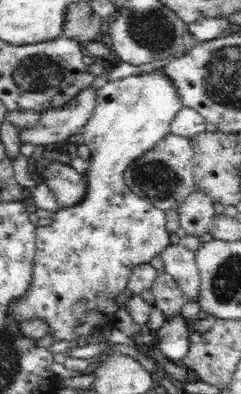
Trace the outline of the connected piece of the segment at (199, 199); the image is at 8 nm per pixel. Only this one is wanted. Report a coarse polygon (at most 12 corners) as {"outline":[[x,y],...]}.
{"outline":[[194,191],[179,209],[186,235],[209,231],[215,202]]}

